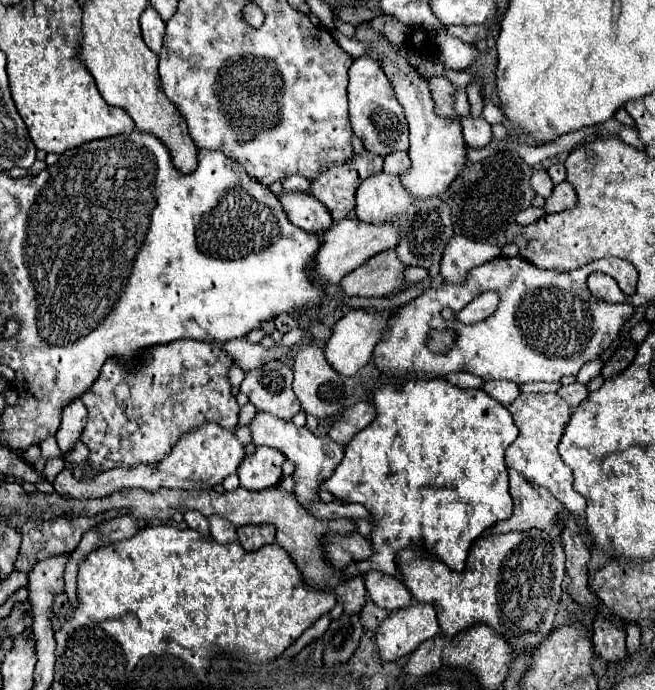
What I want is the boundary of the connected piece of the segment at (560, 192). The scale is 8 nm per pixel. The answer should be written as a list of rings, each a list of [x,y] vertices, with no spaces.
[[[562,182],[562,184],[554,186],[552,196],[546,198],[544,210],[546,212],[562,212],[562,210],[576,206],[576,200],[578,200],[578,196],[576,196],[576,190],[572,190],[572,184]]]

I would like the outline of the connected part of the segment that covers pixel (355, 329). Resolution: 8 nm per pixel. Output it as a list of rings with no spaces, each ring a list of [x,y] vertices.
[[[352,310],[344,318],[340,318],[334,324],[332,338],[328,340],[324,348],[324,356],[328,364],[342,376],[354,376],[370,360],[374,346],[380,342],[382,332],[388,328],[390,316],[392,316],[390,310],[384,310],[382,316],[378,316],[378,312],[374,310]]]

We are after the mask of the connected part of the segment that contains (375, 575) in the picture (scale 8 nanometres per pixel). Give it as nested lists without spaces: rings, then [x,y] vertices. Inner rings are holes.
[[[372,570],[364,576],[366,588],[370,598],[374,600],[376,606],[386,608],[386,610],[398,610],[398,608],[406,608],[408,604],[412,604],[412,596],[406,590],[406,586],[402,582],[398,582],[396,578],[390,576],[382,576],[380,572]]]

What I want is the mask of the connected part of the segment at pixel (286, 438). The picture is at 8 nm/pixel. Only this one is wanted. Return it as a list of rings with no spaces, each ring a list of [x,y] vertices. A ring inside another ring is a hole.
[[[256,412],[254,420],[250,422],[250,434],[252,434],[252,442],[256,446],[272,446],[276,450],[280,450],[288,460],[296,462],[296,486],[294,486],[294,494],[298,498],[298,502],[310,510],[316,518],[326,518],[326,520],[334,520],[334,518],[366,518],[370,520],[370,512],[362,506],[362,504],[342,504],[338,500],[324,504],[318,498],[318,486],[322,484],[322,480],[326,480],[334,468],[340,464],[340,460],[344,458],[344,446],[336,444],[334,440],[330,440],[328,436],[316,436],[312,434],[306,426],[298,428],[292,422],[280,420],[268,412]]]

